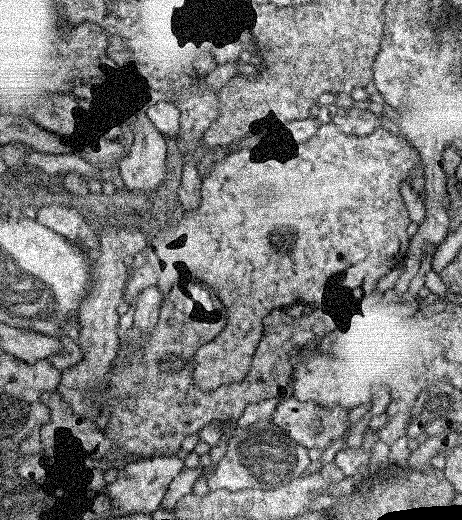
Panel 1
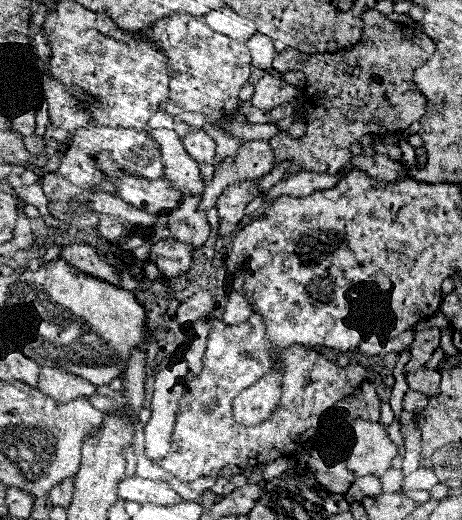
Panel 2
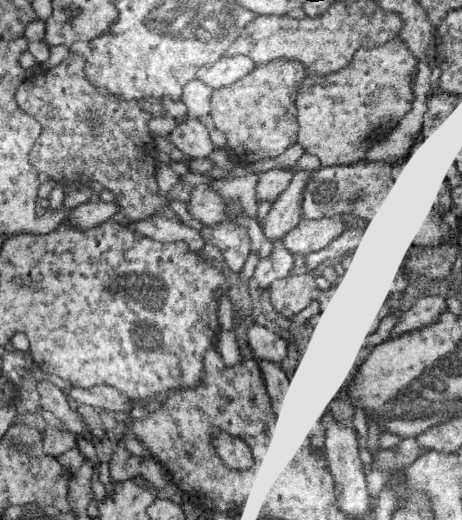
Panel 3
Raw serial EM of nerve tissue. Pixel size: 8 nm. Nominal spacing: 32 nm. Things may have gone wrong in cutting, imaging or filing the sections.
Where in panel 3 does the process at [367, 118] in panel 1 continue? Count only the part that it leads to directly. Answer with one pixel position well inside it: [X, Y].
[87, 216]

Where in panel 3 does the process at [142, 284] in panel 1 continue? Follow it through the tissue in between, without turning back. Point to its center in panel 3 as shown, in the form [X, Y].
[265, 344]

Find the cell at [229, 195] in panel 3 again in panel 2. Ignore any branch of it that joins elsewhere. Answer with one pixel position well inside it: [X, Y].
[226, 146]

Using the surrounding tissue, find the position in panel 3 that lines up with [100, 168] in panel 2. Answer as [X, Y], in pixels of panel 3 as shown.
[363, 202]

